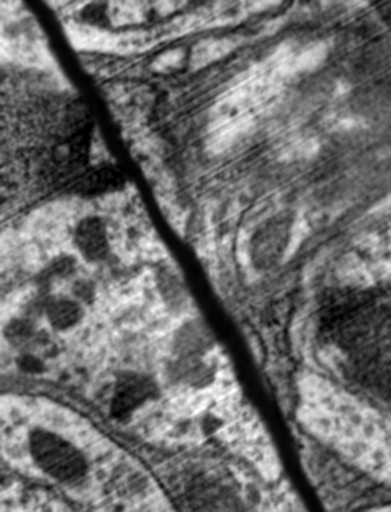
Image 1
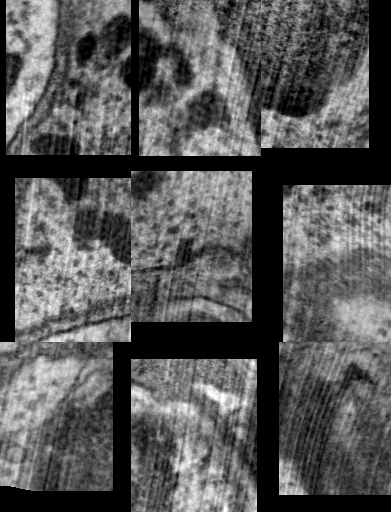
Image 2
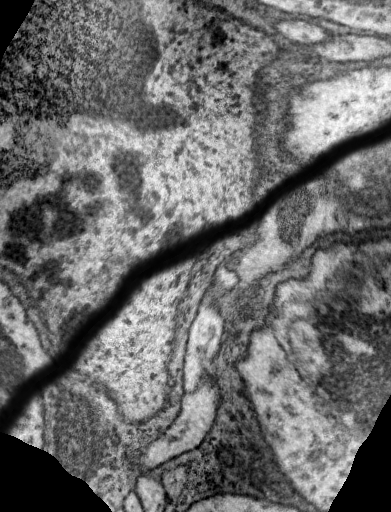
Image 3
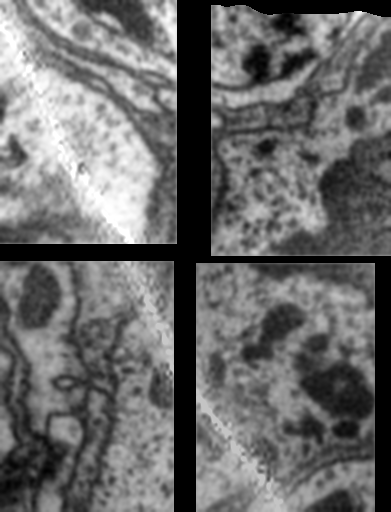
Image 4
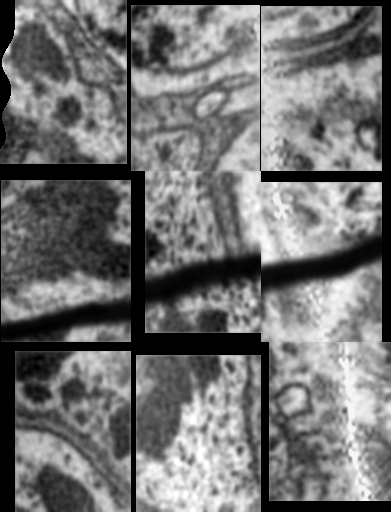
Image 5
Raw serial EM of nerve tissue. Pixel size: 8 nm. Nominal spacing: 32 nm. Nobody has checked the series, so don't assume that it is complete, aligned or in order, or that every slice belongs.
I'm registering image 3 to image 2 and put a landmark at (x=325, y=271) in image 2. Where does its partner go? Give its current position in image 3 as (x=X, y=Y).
(x=268, y=122)

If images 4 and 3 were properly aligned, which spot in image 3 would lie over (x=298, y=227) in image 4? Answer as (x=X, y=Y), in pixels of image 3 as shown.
(x=168, y=100)

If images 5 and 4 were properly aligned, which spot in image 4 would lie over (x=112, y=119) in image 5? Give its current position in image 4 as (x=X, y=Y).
(x=317, y=124)

